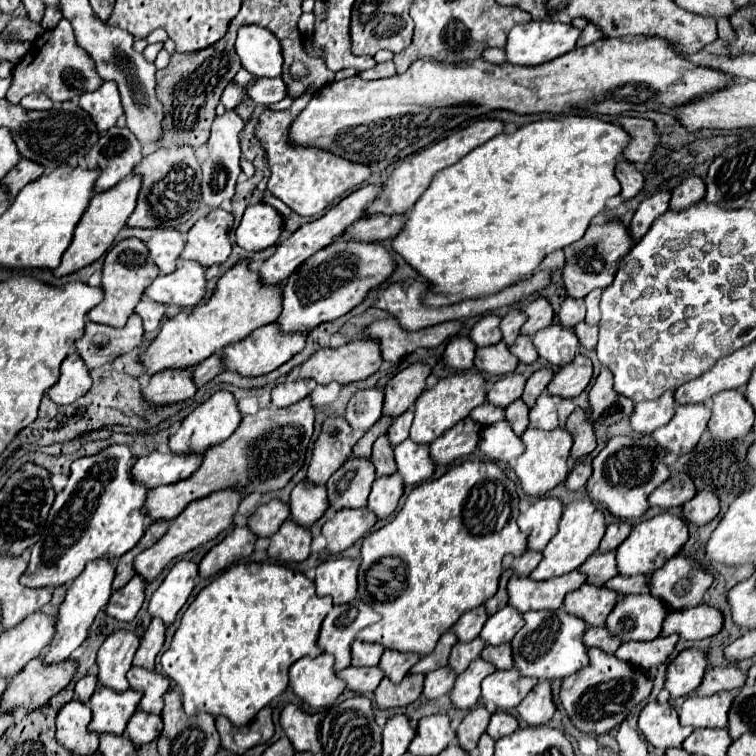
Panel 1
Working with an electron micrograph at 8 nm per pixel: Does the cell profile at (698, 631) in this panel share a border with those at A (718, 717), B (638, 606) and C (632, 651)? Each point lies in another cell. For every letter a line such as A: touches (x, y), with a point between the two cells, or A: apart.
A: apart
B: touches (662, 623)
C: touches (670, 635)

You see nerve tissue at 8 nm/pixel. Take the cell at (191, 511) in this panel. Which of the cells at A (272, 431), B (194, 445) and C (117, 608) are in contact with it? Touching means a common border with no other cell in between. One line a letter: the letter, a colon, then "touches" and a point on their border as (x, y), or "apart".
A: touches (208, 495)
B: apart
C: touches (143, 577)

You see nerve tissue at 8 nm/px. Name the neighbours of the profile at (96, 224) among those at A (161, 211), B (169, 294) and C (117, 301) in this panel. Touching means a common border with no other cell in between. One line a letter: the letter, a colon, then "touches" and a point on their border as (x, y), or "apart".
A: touches (138, 195)
B: apart
C: touches (109, 248)

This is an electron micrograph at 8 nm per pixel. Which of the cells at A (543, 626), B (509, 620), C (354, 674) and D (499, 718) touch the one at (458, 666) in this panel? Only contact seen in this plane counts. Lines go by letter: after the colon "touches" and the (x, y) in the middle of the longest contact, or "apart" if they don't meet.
A: apart
B: touches (483, 640)
C: apart
D: apart

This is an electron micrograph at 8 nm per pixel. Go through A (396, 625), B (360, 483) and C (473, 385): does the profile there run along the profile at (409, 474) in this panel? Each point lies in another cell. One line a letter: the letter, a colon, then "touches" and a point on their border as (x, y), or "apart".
A: touches (421, 482)
B: apart
C: touches (418, 443)

